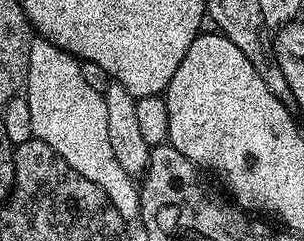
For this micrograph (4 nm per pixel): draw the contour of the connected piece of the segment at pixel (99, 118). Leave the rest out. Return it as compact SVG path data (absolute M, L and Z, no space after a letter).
M40 35L32 38L23 96L31 111L33 137L47 143L79 175L99 186L126 223L136 222L141 216L141 190L134 174L123 171L111 151L111 139L107 139L107 103L103 94L86 82L81 64L54 41Z

